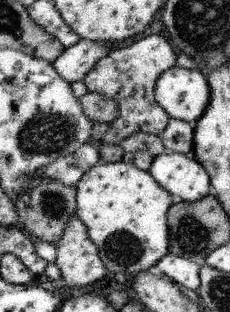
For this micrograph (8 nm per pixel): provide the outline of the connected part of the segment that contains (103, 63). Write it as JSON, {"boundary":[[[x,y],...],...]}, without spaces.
{"boundary":[[[152,34],[138,39],[128,47],[114,47],[86,74],[83,82],[88,91],[114,99],[120,110],[120,115],[110,124],[107,134],[99,142],[101,161],[122,162],[122,140],[133,133],[144,132],[159,136],[166,129],[171,117],[155,98],[155,87],[160,75],[177,65],[177,56],[178,51],[168,39],[160,34]]]}

